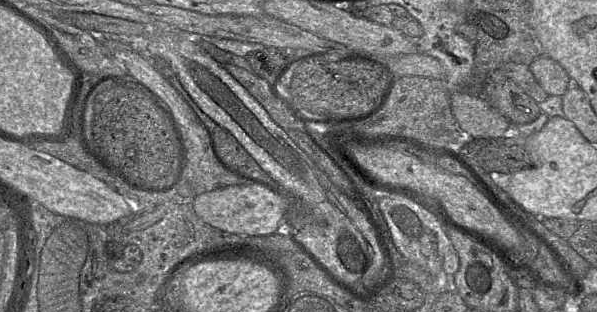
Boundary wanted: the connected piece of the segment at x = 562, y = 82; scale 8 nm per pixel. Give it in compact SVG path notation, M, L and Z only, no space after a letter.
M546 55L533 60L529 64L529 69L549 96L563 96L572 86L572 80L565 69Z

